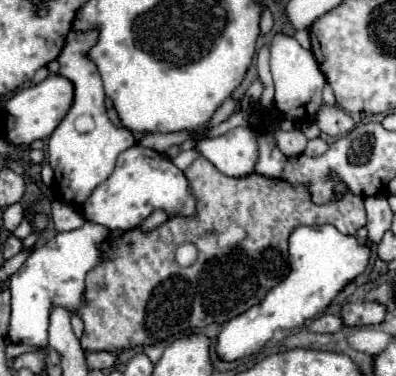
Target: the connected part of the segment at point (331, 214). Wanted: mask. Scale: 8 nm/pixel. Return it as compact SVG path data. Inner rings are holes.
M196 158L196 160L184 170L184 176L188 178L190 190L192 190L192 194L194 194L194 198L196 198L196 214L194 214L194 216L178 216L178 214L174 214L174 216L170 216L164 224L160 224L158 228L154 228L154 230L150 230L150 232L142 232L140 228L132 228L132 230L124 232L120 238L114 238L112 242L106 242L106 244L102 246L102 250L104 250L104 254L106 254L106 260L104 260L102 264L98 264L96 268L92 268L92 270L86 274L86 306L76 312L76 314L84 320L84 332L80 338L83 349L88 348L90 352L100 352L100 348L104 348L104 350L108 350L108 352L120 352L120 350L126 350L126 348L130 348L130 346L150 346L150 344L156 344L156 342L160 342L160 340L164 340L164 338L168 338L168 336L172 336L172 334L186 332L188 328L204 328L204 326L208 326L208 324L212 324L212 322L224 324L224 322L236 318L238 314L246 312L246 310L248 310L250 306L254 306L256 302L260 302L260 300L266 296L266 292L268 292L270 288L274 288L274 286L288 274L288 244L286 244L286 240L288 240L288 234L290 234L296 226L302 226L302 224L334 224L334 226L336 226L340 232L344 232L344 234L356 234L356 230L366 224L364 198L352 194L344 184L338 184L338 186L336 186L336 190L346 190L346 196L344 196L342 200L316 206L316 204L310 202L310 194L306 192L304 186L292 186L292 184L280 180L280 178L264 178L264 176L260 176L260 174L250 174L250 176L246 176L246 178L228 178L228 176L224 176L222 172L218 172L206 158ZM232 226L244 230L244 234L246 234L246 236L240 240L240 244L230 244L228 248L220 248L216 242L208 242L208 236L210 236L210 234L222 234L222 232L226 232L226 230L232 228ZM184 242L192 242L192 244L198 248L198 254L200 254L200 256L196 258L196 262L194 262L192 266L188 266L188 268L178 266L178 262L174 260L176 248L178 248L180 244L184 244Z

